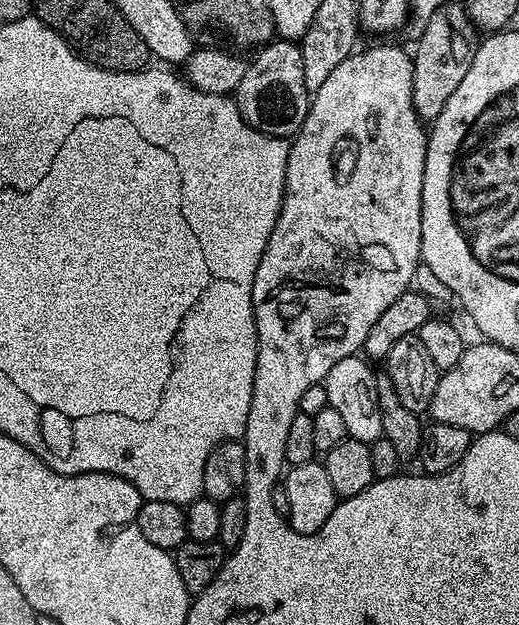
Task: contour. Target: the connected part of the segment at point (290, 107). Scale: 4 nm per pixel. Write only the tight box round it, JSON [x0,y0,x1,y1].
[233,38,311,140]

